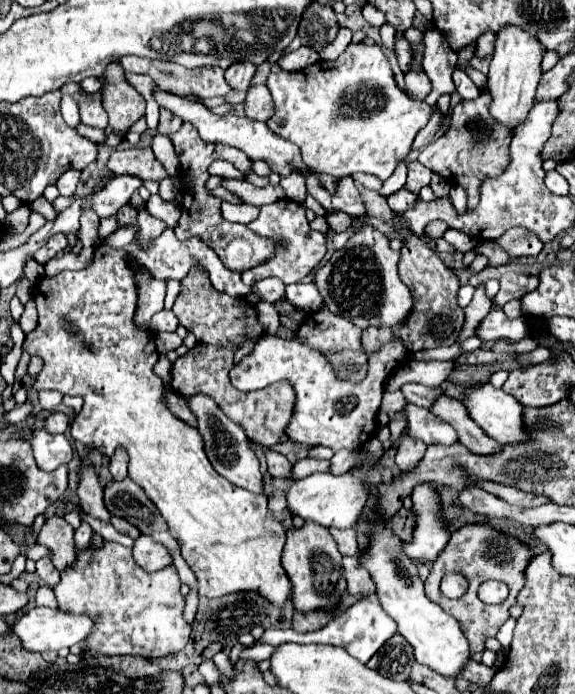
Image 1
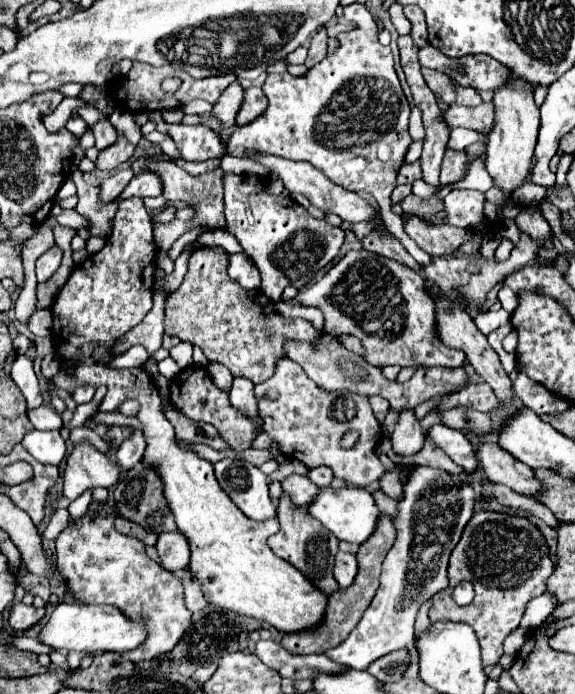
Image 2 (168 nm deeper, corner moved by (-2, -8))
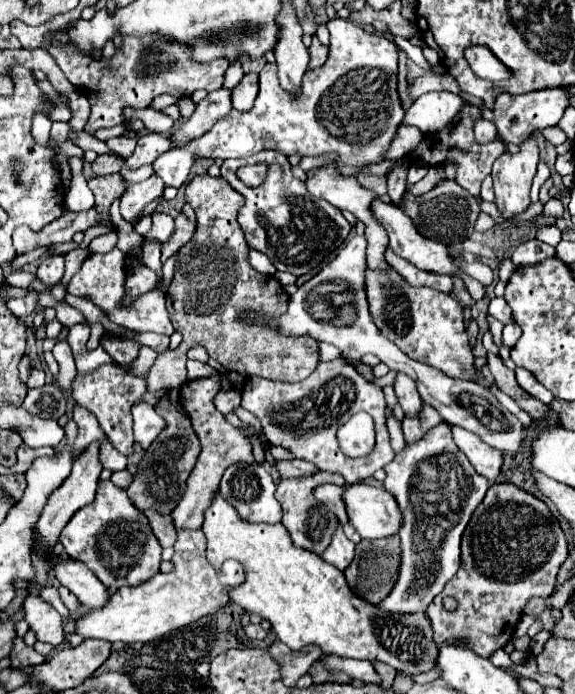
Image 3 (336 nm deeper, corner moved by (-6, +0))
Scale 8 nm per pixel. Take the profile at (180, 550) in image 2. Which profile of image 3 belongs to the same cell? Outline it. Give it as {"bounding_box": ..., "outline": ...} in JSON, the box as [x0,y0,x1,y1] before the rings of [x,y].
{"bounding_box":[171,377,253,531],"outline":[[[219,377],[195,379],[195,381],[187,381],[181,385],[181,405],[187,411],[187,415],[193,423],[193,429],[201,441],[201,453],[199,453],[195,469],[191,471],[191,475],[187,479],[187,489],[183,493],[183,499],[171,513],[177,531],[201,529],[203,513],[209,507],[209,501],[213,499],[213,493],[219,489],[219,481],[221,481],[221,475],[225,473],[225,469],[237,461],[243,461],[243,459],[253,461],[249,437],[245,437],[241,429],[233,427],[213,403],[213,399],[219,391],[221,391]]]}

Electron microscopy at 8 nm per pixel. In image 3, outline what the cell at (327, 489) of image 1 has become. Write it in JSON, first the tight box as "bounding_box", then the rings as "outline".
{"bounding_box":[343,483,401,539],"outline":[[[367,483],[349,485],[343,493],[349,523],[363,539],[381,539],[399,531],[401,511],[389,491]]]}

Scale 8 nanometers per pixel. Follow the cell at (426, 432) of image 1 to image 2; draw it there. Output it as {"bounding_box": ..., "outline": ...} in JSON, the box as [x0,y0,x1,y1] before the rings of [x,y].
{"bounding_box":[427,423,479,473],"outline":[[[437,423],[427,431],[427,437],[433,439],[465,473],[475,473],[479,469],[475,449],[463,433],[457,433],[455,429],[445,429],[445,425]]]}

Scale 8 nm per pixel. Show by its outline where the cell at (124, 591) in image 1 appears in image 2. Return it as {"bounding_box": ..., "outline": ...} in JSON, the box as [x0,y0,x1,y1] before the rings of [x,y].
{"bounding_box":[57,501,192,663],"outline":[[[93,501],[83,517],[79,517],[79,519],[71,517],[69,525],[57,537],[57,569],[65,577],[69,593],[73,593],[81,603],[111,603],[111,605],[117,605],[119,609],[123,609],[123,613],[129,613],[129,617],[145,621],[149,639],[143,645],[139,645],[135,651],[123,653],[125,659],[137,663],[137,661],[145,661],[145,659],[155,659],[155,657],[171,651],[179,643],[185,629],[189,627],[192,613],[185,609],[181,581],[173,573],[165,571],[161,565],[151,561],[145,553],[145,545],[139,539],[115,531],[113,523],[117,517],[119,517],[119,513],[113,507],[109,507],[109,501]]]}

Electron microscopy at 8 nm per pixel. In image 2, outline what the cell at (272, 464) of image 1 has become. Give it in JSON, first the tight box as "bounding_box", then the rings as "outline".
{"bounding_box":[283,475,319,507],"outline":[[[291,475],[283,481],[283,491],[293,497],[293,503],[299,507],[311,505],[315,495],[319,493],[317,485],[313,485],[305,475]]]}

